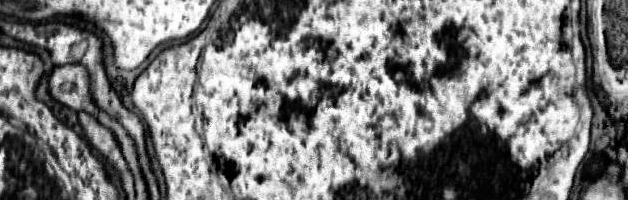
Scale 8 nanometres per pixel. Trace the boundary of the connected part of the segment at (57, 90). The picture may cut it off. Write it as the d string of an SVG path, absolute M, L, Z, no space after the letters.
M67 64L57 66L49 78L49 90L51 96L61 102L63 106L69 106L73 110L87 110L89 114L97 114L99 106L91 102L91 78L83 66Z

